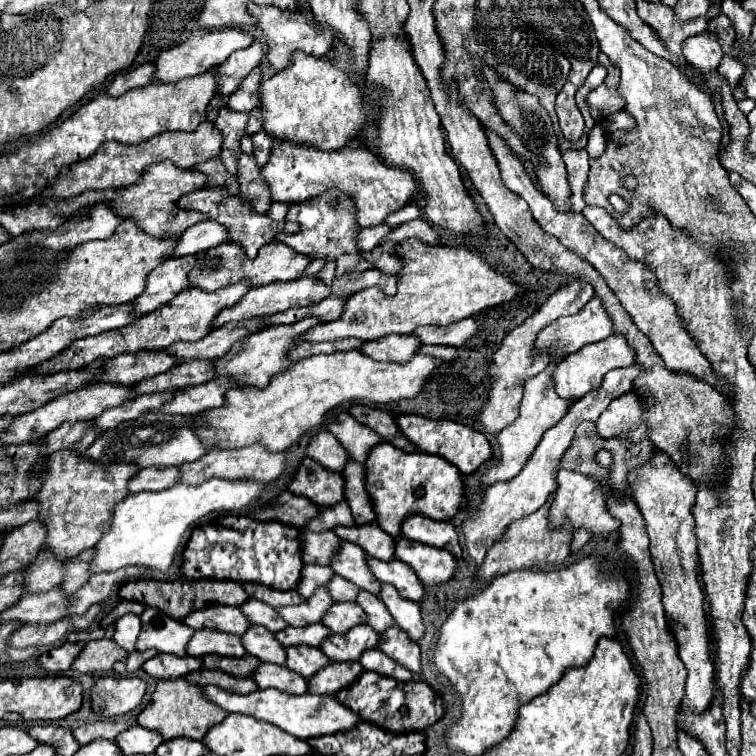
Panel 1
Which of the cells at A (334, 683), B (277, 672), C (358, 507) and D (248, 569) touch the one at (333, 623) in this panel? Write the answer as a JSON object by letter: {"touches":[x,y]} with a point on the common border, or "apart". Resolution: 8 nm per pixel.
{"A":"apart","B":"apart","C":"apart","D":"apart"}

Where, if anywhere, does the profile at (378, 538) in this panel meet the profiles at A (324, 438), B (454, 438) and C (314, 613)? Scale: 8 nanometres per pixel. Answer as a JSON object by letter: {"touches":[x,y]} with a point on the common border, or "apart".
{"A":"apart","B":"apart","C":"apart"}

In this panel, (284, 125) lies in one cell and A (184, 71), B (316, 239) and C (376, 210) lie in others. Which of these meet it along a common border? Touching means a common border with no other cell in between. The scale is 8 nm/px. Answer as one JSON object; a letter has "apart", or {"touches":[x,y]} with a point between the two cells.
{"A":"apart","B":"apart","C":{"touches":[309,145]}}

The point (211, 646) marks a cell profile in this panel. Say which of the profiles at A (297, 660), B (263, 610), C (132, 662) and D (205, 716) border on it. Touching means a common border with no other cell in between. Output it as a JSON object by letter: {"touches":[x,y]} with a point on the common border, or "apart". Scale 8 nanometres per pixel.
{"A":"apart","B":"apart","C":"apart","D":"apart"}

